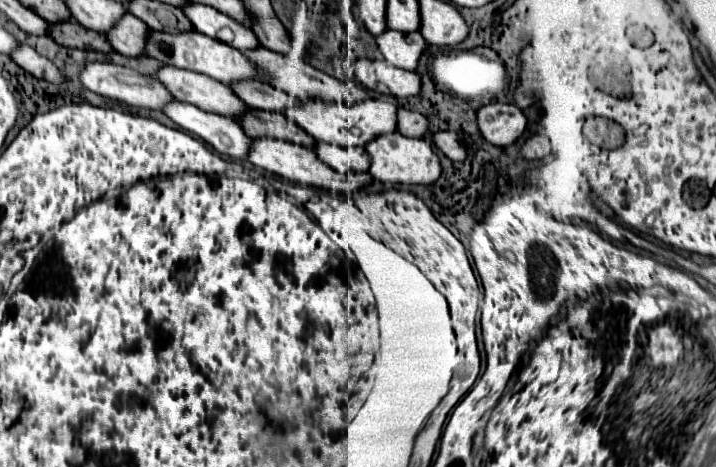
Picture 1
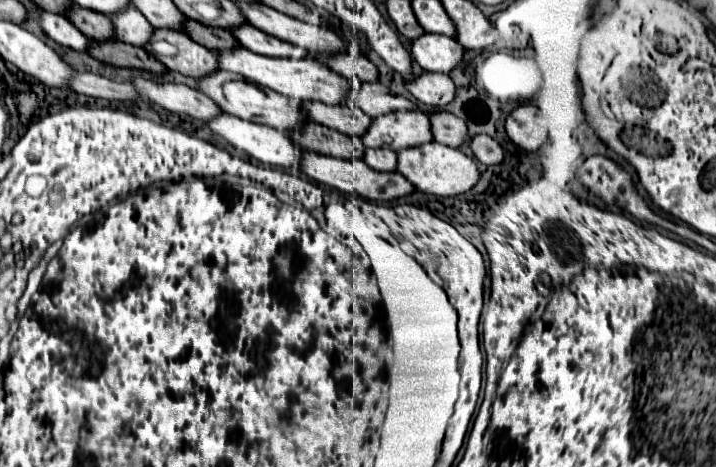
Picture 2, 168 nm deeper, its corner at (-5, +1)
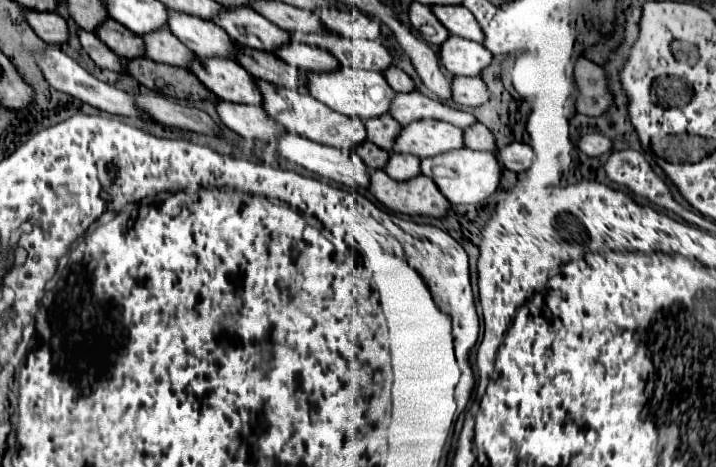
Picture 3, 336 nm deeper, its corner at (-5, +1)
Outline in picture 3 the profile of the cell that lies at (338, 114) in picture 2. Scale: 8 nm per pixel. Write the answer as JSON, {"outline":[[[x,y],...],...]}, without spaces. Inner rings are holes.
{"outline":[[[379,115],[379,117],[369,117],[363,121],[365,131],[367,131],[367,139],[371,143],[375,143],[377,147],[389,151],[391,143],[395,141],[395,131],[399,131],[399,123],[395,123],[395,119],[391,119],[389,115]]]}

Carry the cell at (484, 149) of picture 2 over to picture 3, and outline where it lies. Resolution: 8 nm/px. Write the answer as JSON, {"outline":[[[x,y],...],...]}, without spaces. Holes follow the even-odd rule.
{"outline":[[[509,143],[499,149],[499,161],[509,171],[525,171],[531,165],[531,149],[523,143]]]}

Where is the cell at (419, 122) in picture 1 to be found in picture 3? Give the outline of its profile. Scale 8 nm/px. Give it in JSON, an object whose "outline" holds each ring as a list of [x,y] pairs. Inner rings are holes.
{"outline":[[[475,123],[467,129],[463,129],[463,141],[465,141],[465,147],[471,147],[471,149],[479,149],[479,151],[493,151],[495,149],[491,131],[481,123]]]}

